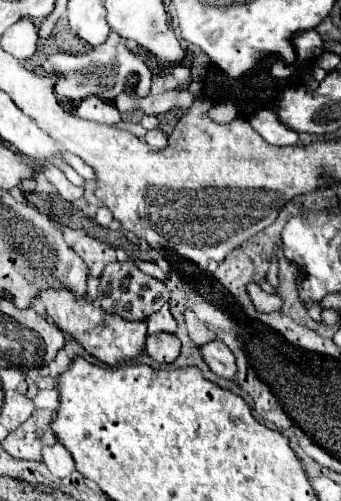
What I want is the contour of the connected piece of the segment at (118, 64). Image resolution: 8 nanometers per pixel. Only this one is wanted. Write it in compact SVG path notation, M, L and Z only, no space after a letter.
M111 32L107 42L97 46L93 52L89 54L83 54L83 56L65 56L65 54L51 54L43 68L49 72L49 74L57 74L59 80L55 84L55 92L61 96L61 98L67 98L67 100L83 100L87 96L99 96L103 100L113 100L117 94L129 90L127 88L127 80L131 74L137 74L139 76L139 82L135 84L133 88L133 94L139 94L139 96L145 96L149 94L149 84L151 84L151 70L145 66L145 62L141 60L141 56L133 54L129 48L127 48L127 40L123 36L119 36L117 32Z

